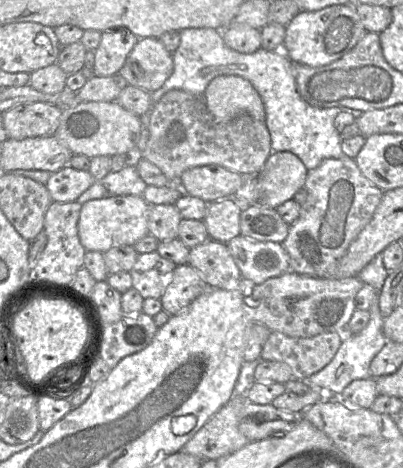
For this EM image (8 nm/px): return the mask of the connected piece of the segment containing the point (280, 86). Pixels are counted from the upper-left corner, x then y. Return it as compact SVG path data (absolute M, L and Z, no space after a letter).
M187 28L179 31L180 44L173 55L174 69L172 75L155 92L151 93L151 104L149 110L140 116L141 134L137 147L142 151L148 135L150 136L151 112L157 102L164 94L173 89L183 90L196 95L203 95L209 83L217 76L237 75L249 80L259 93L266 113L266 126L271 138L271 149L273 152L291 152L296 155L304 164L306 169L315 169L326 159L340 159L344 157L341 151L341 137L334 126L336 116L345 112L359 118L363 112L347 107L316 108L305 102L299 95L296 82L292 71L292 62L281 51L268 51L259 48L253 53L240 53L228 47L224 40L222 31L214 28Z

